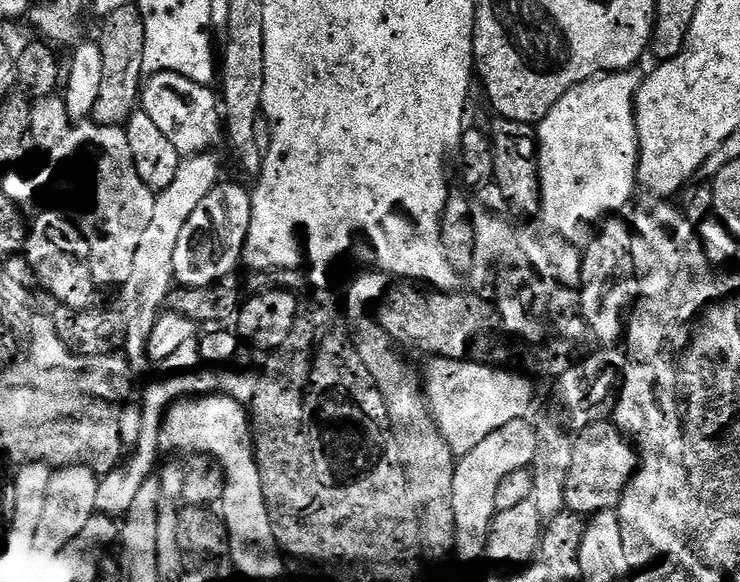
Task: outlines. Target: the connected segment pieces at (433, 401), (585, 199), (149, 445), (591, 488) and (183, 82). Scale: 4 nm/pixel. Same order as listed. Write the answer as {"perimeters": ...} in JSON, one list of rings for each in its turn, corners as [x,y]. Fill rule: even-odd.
{"perimeters":[[[[429,360],[428,372],[426,368],[423,377],[428,408],[453,452],[463,454],[474,450],[478,442],[494,434],[494,430],[506,426],[506,422],[514,422],[529,415],[527,412],[534,398],[534,388],[531,384],[524,388],[524,392],[520,392],[523,375],[467,360]]],[[[639,67],[599,75],[570,89],[537,125],[537,156],[540,174],[540,211],[526,225],[516,226],[508,219],[484,210],[473,215],[476,226],[475,258],[473,263],[494,264],[499,259],[514,266],[530,266],[544,279],[577,287],[580,282],[579,251],[566,240],[583,241],[588,228],[579,222],[603,221],[627,206],[636,188],[639,175],[639,144],[635,118],[637,90],[644,83],[645,73]]],[[[188,372],[185,376],[176,376],[173,380],[160,380],[148,388],[144,396],[144,413],[140,416],[140,437],[136,440],[136,449],[127,457],[123,466],[109,468],[100,476],[98,486],[98,502],[96,512],[107,514],[113,518],[123,518],[128,515],[130,502],[134,502],[134,494],[142,490],[142,486],[153,475],[152,467],[156,464],[156,455],[162,452],[160,430],[166,415],[166,409],[177,398],[187,397],[189,394],[216,394],[232,396],[241,402],[251,401],[256,392],[256,380],[253,377],[239,376],[236,372],[224,372],[219,376],[216,372]],[[196,391],[196,392],[192,392]],[[125,467],[125,468],[124,468]]],[[[611,419],[599,420],[579,429],[572,441],[574,462],[568,475],[568,489],[564,495],[567,511],[591,518],[598,512],[610,512],[620,507],[620,499],[628,483],[638,471],[638,452]]],[[[154,72],[143,81],[142,110],[154,118],[162,134],[172,137],[174,146],[182,154],[195,154],[215,149],[220,136],[225,135],[222,119],[222,100],[206,84],[199,84],[177,72]]]]}

